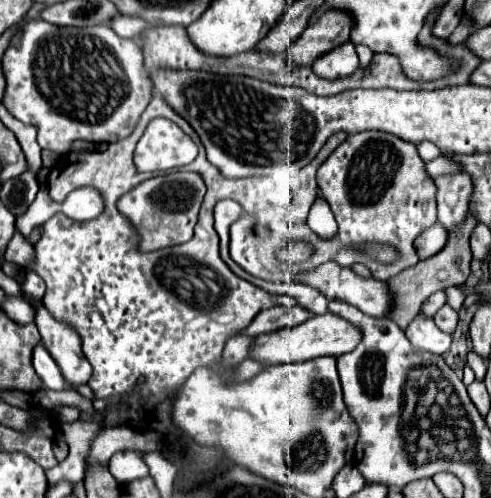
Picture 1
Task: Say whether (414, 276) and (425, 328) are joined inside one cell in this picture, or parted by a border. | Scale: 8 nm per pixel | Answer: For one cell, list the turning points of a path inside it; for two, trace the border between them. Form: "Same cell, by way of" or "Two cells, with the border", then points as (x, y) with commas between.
Two cells, with the border (404, 330), (407, 329), (407, 327), (412, 323), (412, 320), (415, 319), (415, 317), (418, 317), (419, 315)

